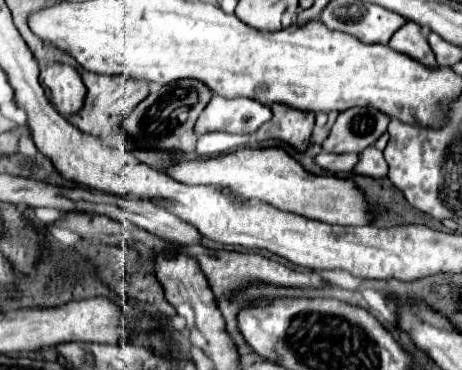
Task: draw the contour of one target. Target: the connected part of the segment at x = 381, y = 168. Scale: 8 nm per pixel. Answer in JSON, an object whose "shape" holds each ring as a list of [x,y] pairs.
{"shape":[[[370,145],[360,153],[360,159],[352,171],[360,173],[360,175],[368,175],[368,177],[386,177],[388,163],[386,163],[382,151],[378,151],[374,145]]]}

